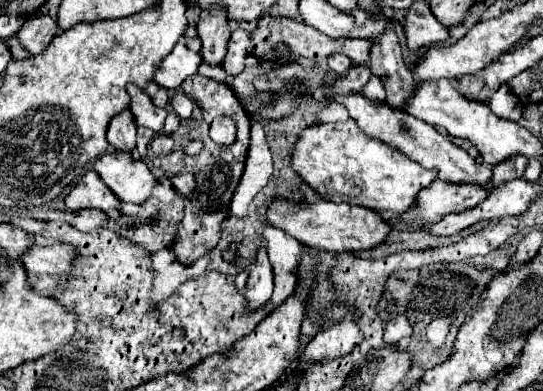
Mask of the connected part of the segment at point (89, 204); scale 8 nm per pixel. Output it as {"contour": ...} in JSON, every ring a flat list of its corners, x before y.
{"contour":[[88,170,66,196,66,206,70,210,96,208,108,212,108,210,120,210,120,204,122,202,116,200,116,196,108,190,108,186,104,186,102,178,94,170]]}

